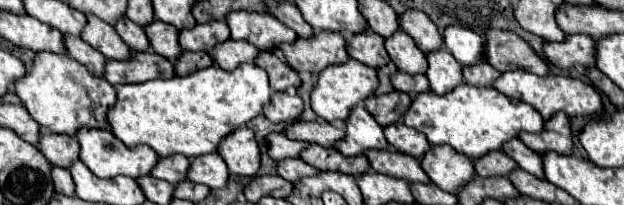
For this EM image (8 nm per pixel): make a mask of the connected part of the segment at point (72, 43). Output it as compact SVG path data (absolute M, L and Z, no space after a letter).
M64 36L64 40L66 40L66 52L74 60L78 60L80 64L84 64L92 74L102 76L106 58L98 50L94 50L90 44L86 44L80 36Z

